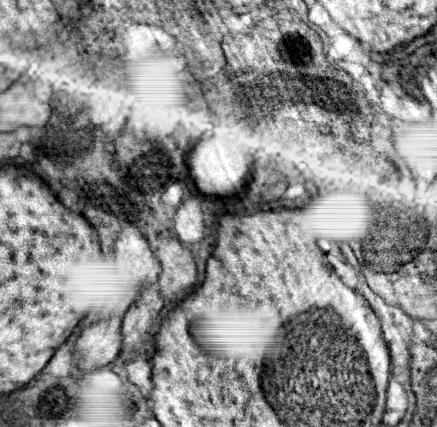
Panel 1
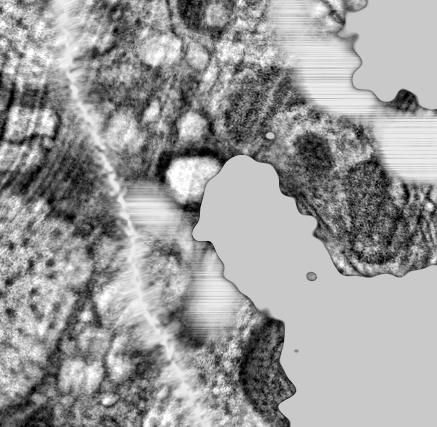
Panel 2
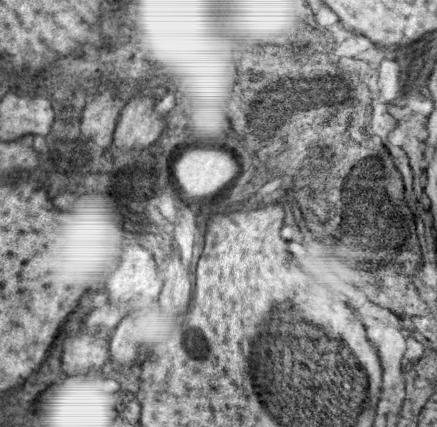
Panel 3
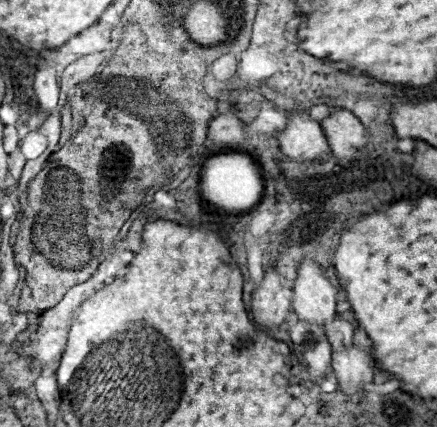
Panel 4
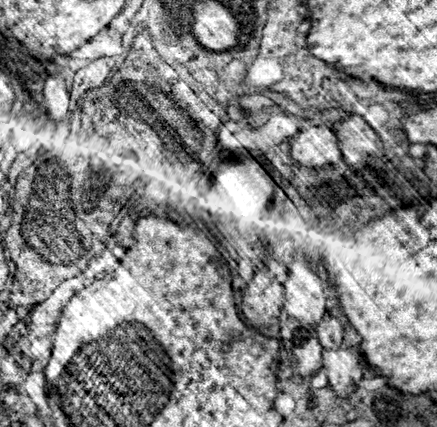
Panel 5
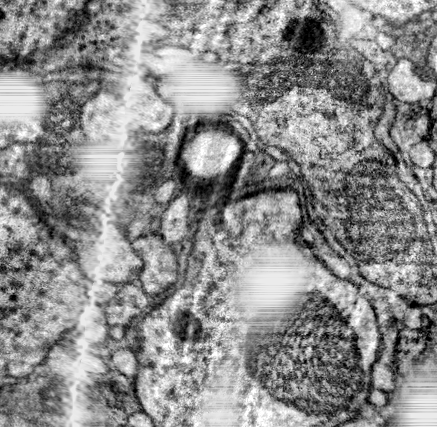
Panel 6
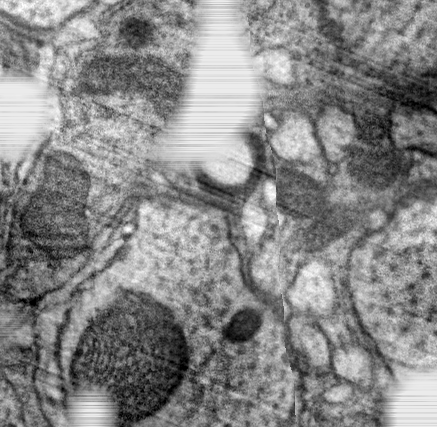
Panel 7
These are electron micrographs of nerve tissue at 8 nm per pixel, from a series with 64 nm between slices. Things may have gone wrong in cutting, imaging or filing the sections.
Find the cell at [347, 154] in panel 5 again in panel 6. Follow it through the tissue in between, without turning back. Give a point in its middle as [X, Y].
[102, 119]

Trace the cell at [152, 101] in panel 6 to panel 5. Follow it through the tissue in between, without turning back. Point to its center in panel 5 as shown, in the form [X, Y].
[316, 148]

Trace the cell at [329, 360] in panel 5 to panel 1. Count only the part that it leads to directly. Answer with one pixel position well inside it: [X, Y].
[99, 345]

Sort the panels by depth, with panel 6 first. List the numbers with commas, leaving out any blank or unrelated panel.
6, 1, 7, 3, 2, 4, 5

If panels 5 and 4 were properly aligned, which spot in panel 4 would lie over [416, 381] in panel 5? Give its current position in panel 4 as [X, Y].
[426, 386]

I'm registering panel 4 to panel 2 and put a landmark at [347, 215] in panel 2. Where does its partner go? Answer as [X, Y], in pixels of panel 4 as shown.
[90, 224]

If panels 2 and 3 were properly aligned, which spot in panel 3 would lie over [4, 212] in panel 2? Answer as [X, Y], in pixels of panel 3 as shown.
[5, 209]

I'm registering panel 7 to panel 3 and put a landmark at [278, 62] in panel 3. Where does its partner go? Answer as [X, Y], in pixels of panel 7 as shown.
[159, 45]

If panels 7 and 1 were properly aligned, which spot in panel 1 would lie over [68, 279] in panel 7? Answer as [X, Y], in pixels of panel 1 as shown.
[378, 295]

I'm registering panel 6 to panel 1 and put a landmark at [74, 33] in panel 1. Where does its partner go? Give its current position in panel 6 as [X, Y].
[79, 49]

